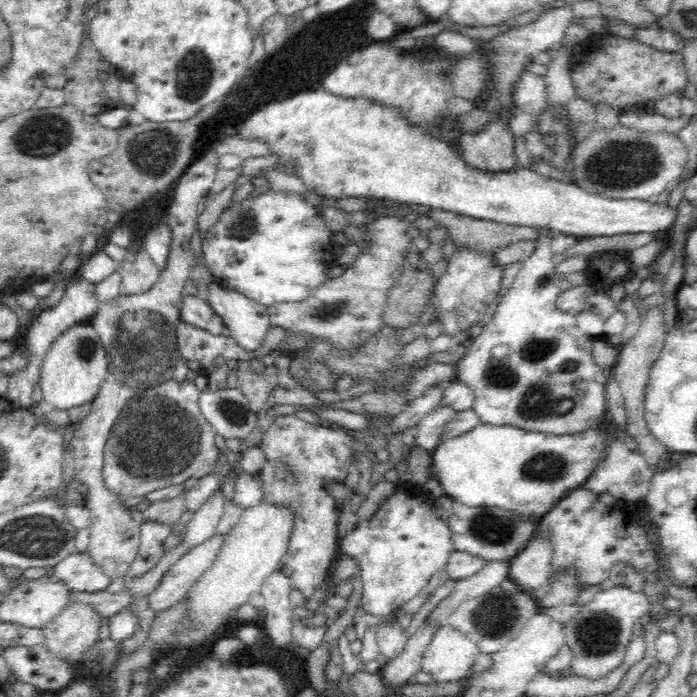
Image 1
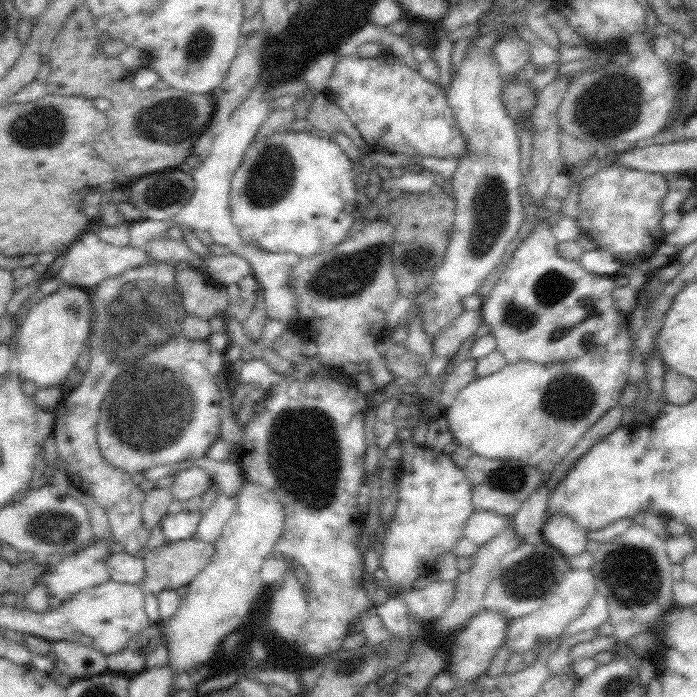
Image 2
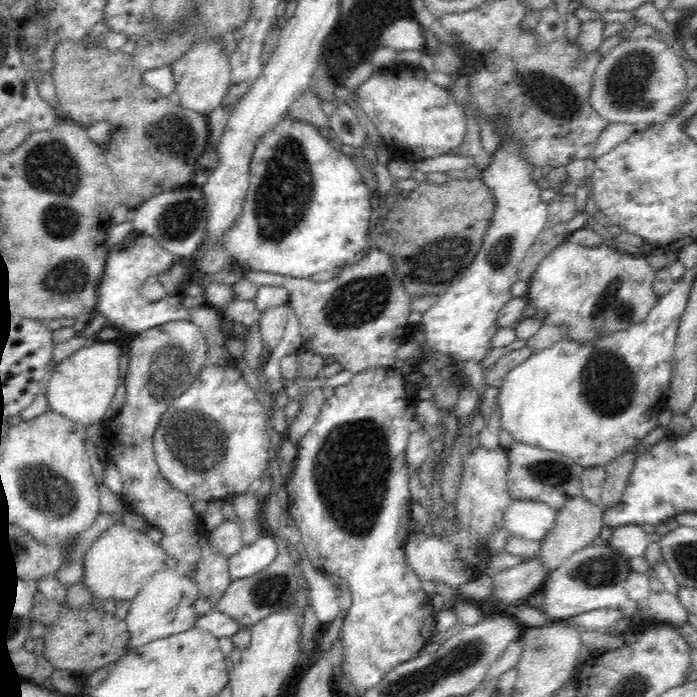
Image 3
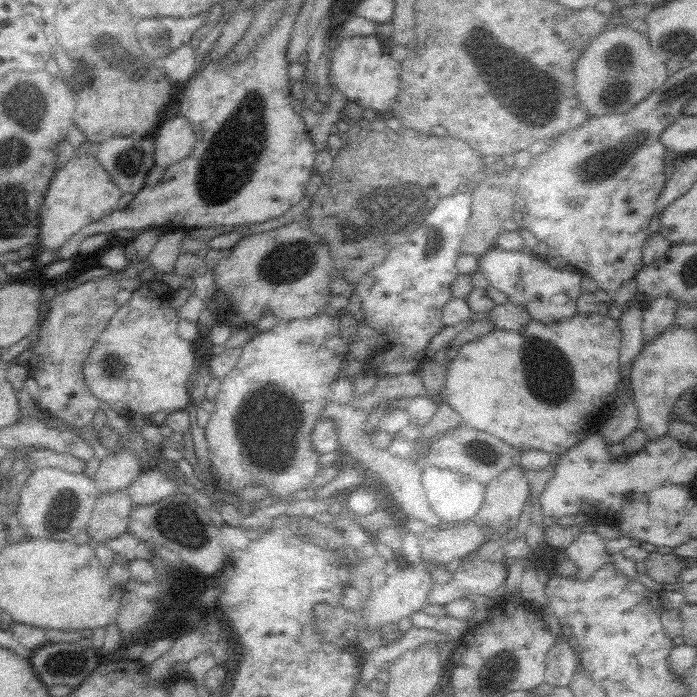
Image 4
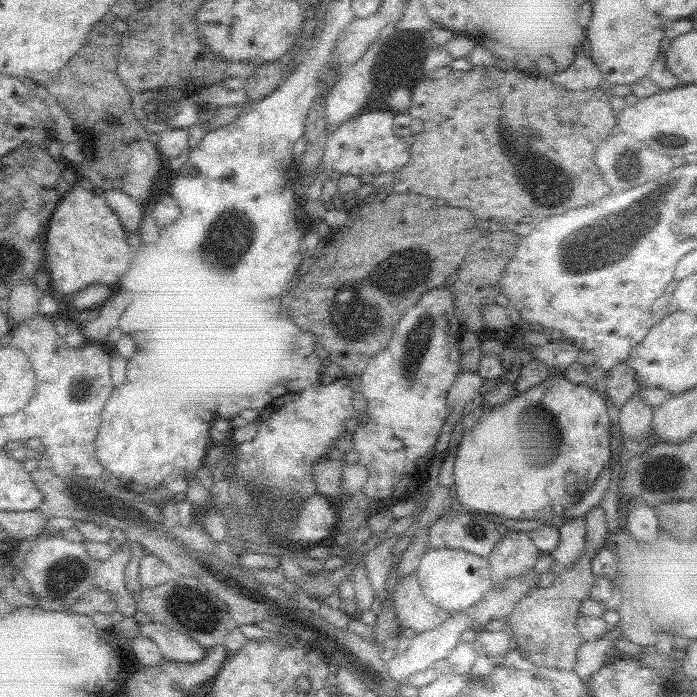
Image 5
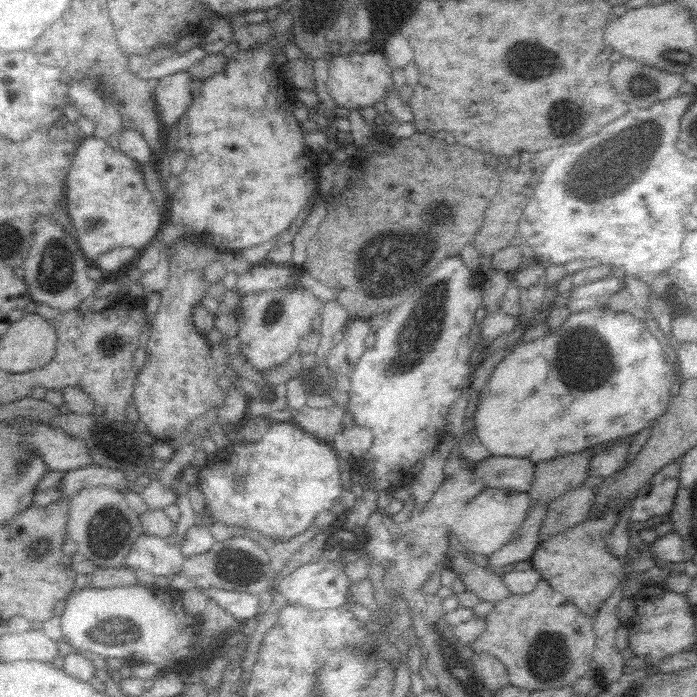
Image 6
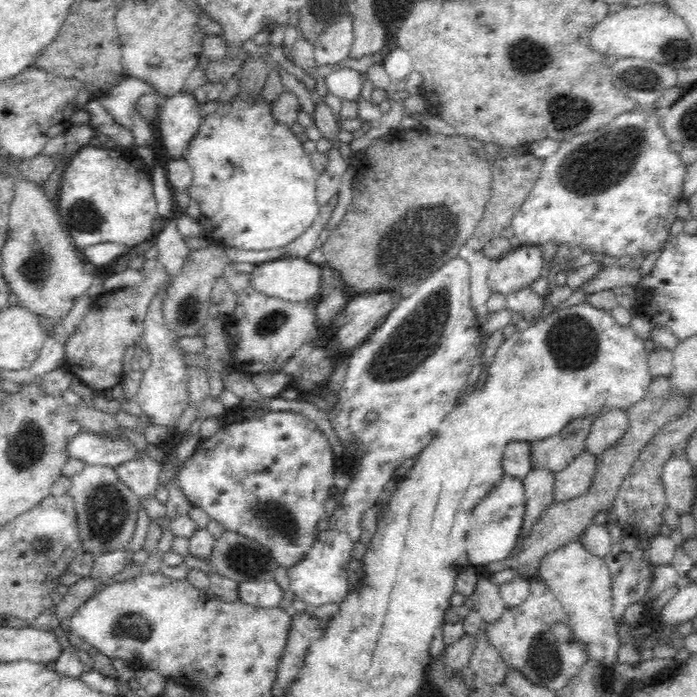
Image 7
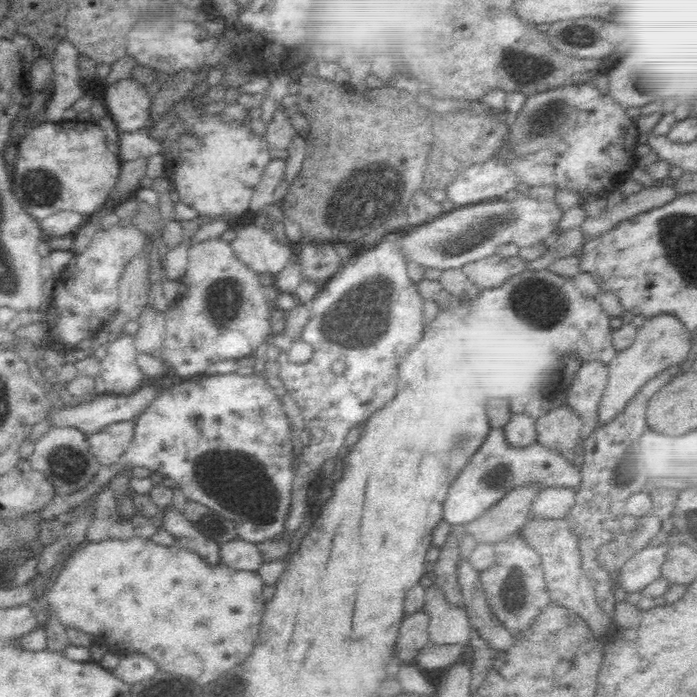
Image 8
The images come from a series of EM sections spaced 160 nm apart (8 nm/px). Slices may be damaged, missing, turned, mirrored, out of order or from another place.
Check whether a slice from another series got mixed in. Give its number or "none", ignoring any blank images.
none

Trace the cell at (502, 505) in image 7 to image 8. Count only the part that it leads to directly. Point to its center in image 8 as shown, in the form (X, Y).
(499, 466)

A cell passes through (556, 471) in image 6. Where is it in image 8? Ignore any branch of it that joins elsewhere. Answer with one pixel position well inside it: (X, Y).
(550, 391)

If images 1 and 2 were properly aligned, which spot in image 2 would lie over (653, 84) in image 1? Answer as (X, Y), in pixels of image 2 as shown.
(631, 36)

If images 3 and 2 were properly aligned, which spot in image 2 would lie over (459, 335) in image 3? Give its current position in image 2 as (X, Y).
(428, 338)

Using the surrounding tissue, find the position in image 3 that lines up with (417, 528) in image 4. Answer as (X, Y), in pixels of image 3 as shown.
(500, 558)

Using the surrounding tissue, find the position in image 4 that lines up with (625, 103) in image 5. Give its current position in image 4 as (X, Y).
(625, 7)

